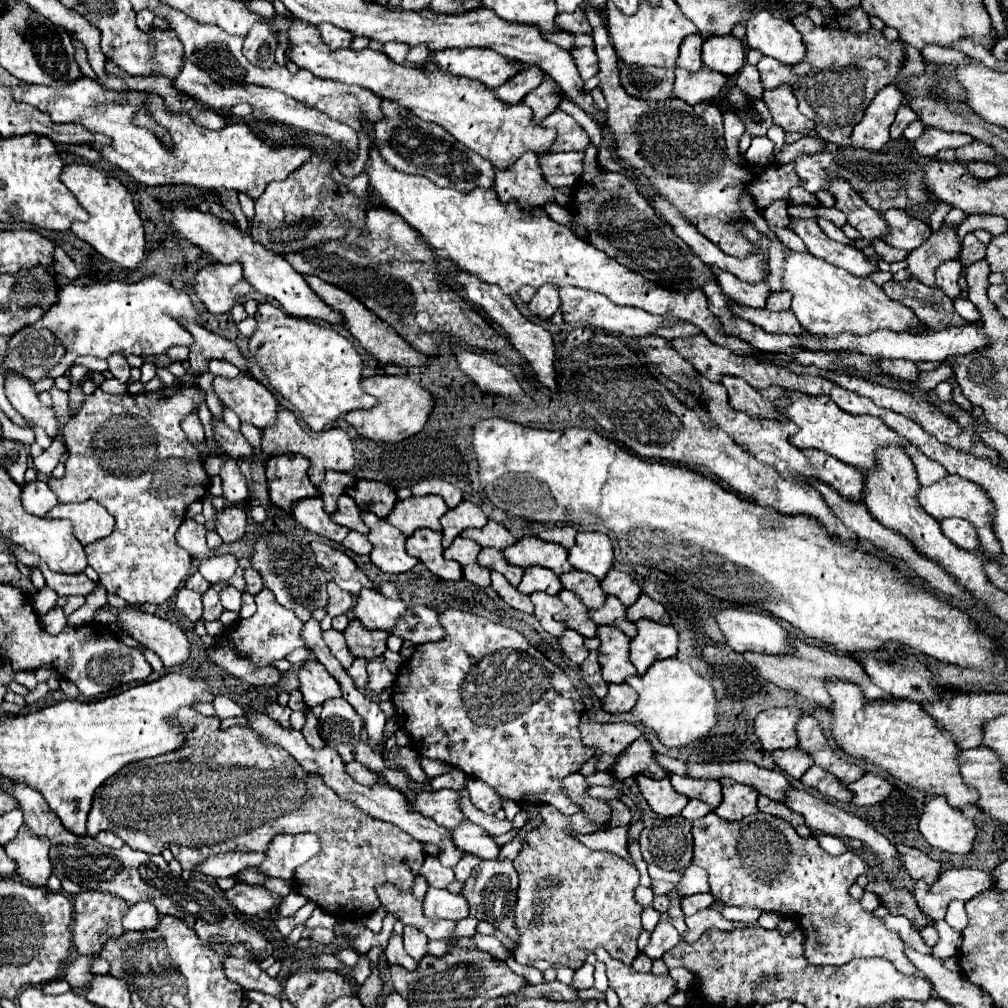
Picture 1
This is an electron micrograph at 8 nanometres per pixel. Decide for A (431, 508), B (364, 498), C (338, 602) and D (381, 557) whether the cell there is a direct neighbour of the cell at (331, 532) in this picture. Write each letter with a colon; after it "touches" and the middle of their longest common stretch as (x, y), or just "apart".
A: apart
B: apart
C: apart
D: apart

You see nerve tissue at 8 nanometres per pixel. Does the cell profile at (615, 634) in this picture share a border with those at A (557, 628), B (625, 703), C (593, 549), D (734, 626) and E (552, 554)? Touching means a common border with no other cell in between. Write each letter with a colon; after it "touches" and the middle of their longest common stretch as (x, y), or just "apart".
A: apart
B: touches (616, 683)
C: apart
D: apart
E: apart

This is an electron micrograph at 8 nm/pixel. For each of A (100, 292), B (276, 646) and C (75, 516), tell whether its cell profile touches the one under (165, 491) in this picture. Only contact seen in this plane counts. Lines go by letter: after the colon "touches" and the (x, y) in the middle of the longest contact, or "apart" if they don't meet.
A: touches (21, 374)
B: apart
C: touches (106, 511)

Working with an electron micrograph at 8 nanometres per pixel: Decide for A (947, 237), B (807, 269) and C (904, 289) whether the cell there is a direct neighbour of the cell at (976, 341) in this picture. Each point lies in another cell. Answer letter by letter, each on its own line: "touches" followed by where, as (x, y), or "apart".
A: apart
B: touches (858, 334)
C: touches (946, 326)

